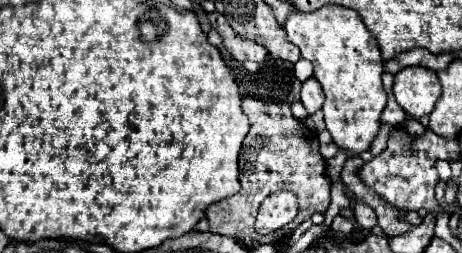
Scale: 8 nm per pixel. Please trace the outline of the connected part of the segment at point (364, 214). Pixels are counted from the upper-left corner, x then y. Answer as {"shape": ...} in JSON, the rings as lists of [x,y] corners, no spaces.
{"shape":[[[356,204],[354,206],[354,216],[356,216],[356,222],[358,222],[360,228],[374,228],[378,224],[374,210],[368,208],[366,204]]]}

